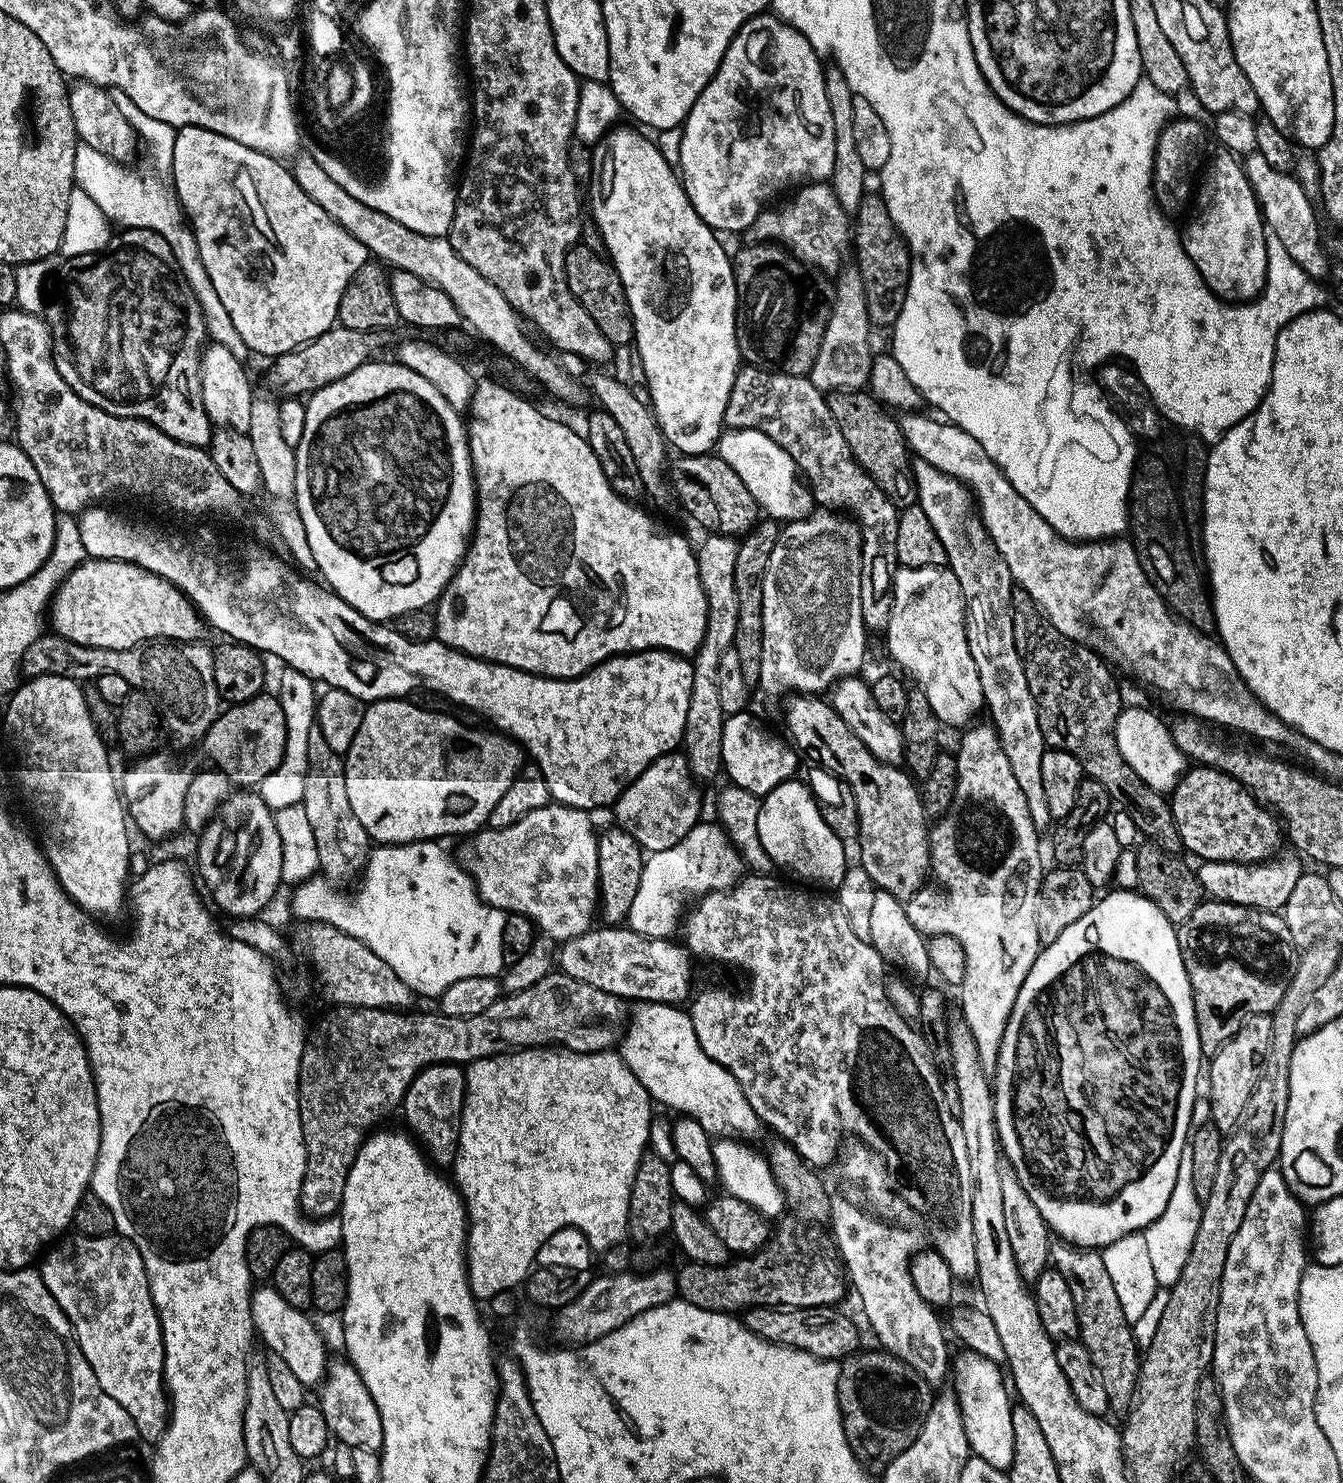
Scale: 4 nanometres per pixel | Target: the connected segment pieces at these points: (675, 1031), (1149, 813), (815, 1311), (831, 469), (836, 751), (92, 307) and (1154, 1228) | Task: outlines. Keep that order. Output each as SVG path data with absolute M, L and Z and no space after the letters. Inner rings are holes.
M641 1003L636 1009L618 1051L657 1105L677 1108L687 1119L697 1120L713 1138L748 1138L744 1136L761 1131L761 1122L750 1102L746 1102L742 1086L702 1050L691 1015L683 1007L675 1003Z
M1017 607L1013 611L1014 642L1036 703L1038 726L1042 726L1045 745L1074 754L1084 768L1085 777L1106 786L1109 801L1130 816L1145 841L1157 844L1167 852L1179 853L1182 845L1171 803L1165 793L1146 786L1146 782L1130 770L1130 762L1122 758L1122 750L1118 750L1116 723L1122 703L1120 688L1111 670L1100 661L1098 653L1087 648L1087 643L1058 634L1039 608L1027 607Z
M836 1306L823 1308L749 1308L742 1322L755 1336L771 1344L797 1348L823 1360L843 1361L861 1347L860 1332L856 1324Z
M751 366L741 367L734 378L734 386L730 390L730 402L726 402L726 414L724 415L724 423L729 429L749 428L750 430L758 430L765 432L770 438L774 438L774 442L778 442L778 446L782 446L790 454L790 458L800 469L801 473L806 477L807 483L812 490L813 501L821 509L839 510L841 513L850 514L851 519L860 525L860 537L862 538L862 550L860 551L860 597L862 598L862 618L864 619L865 629L869 633L883 633L887 629L890 622L890 610L892 609L892 579L896 577L896 569L898 561L898 522L900 521L900 512L898 505L890 498L886 498L883 490L874 482L874 478L870 478L868 472L862 470L862 466L854 458L854 454L850 454L850 446L846 446L846 438L842 438L842 430L838 430L838 422L834 422L834 418L830 414L830 406L828 405L825 393L819 392L808 376L791 376L790 374L782 374L781 372L767 372L764 368L754 368Z
M796 694L791 697L788 704L788 713L784 720L788 723L788 732L791 743L801 753L809 752L817 756L819 763L827 768L834 776L839 776L845 784L850 786L854 794L854 802L858 810L858 826L860 834L859 867L870 874L870 878L876 883L877 889L881 892L889 892L894 898L907 902L912 895L919 890L924 881L929 879L930 850L928 849L928 834L930 831L929 821L926 819L924 804L920 800L920 788L917 781L903 767L894 764L883 764L866 746L862 746L862 738L842 722L842 718L833 710L827 699L819 698L814 694Z
M126 228L117 231L102 251L71 257L70 264L73 268L72 276L80 284L72 284L68 288L68 337L65 338L61 348L59 345L58 355L55 357L58 374L62 374L66 386L70 386L70 390L74 390L74 394L78 394L78 398L82 398L90 406L94 406L106 414L145 420L158 430L162 430L162 434L166 434L178 442L189 444L195 448L207 449L212 443L214 425L208 418L207 410L204 409L202 386L200 385L200 353L206 347L203 312L199 308L198 299L191 293L190 286L187 285L178 262L175 261L175 255L171 253L171 245L168 244L168 240L162 238L162 234L154 230Z
M1185 1146L1182 1150L1182 1162L1178 1166L1178 1178L1176 1179L1176 1196L1170 1202L1166 1202L1166 1210L1149 1228L1143 1229L1146 1238L1146 1246L1150 1253L1150 1262L1154 1269L1154 1278L1161 1289L1171 1289L1178 1282L1182 1274L1182 1268L1186 1266L1186 1260L1190 1258L1190 1246L1194 1246L1194 1234L1198 1234L1200 1222L1201 1201L1180 1200L1182 1196L1193 1195L1192 1179L1194 1178L1194 1150Z

